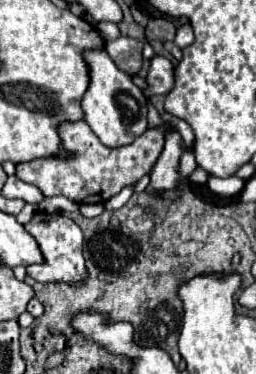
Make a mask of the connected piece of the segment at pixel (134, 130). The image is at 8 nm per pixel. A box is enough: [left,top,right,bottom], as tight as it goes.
[81,49,147,147]

